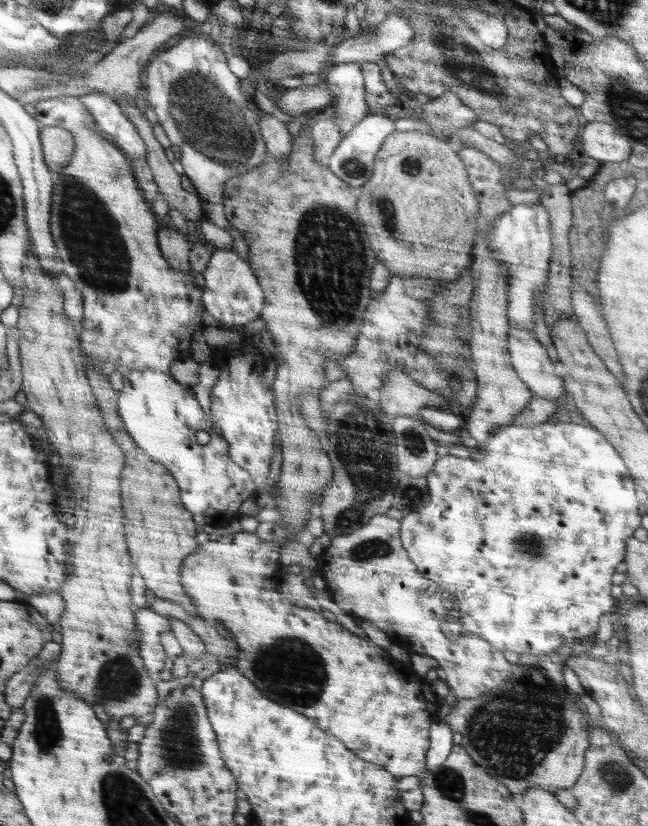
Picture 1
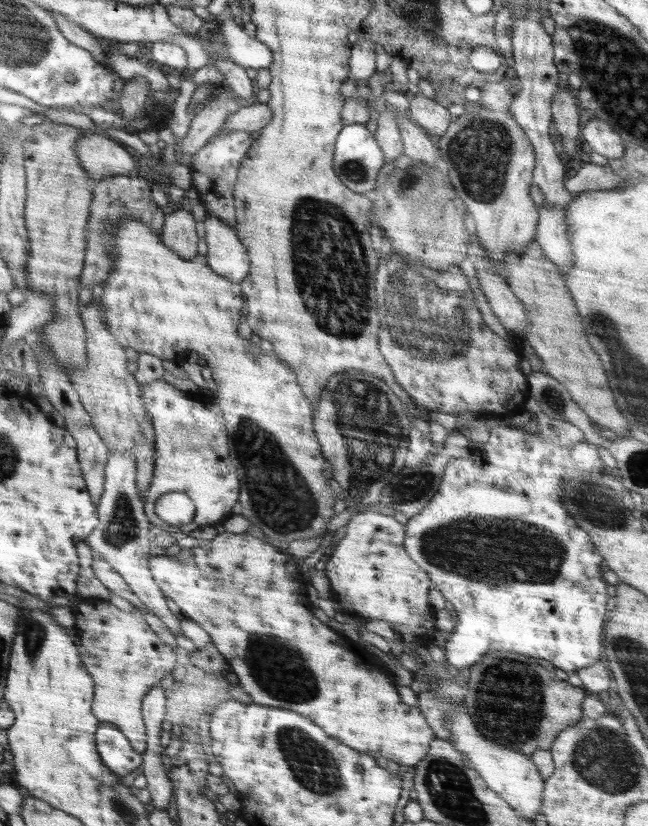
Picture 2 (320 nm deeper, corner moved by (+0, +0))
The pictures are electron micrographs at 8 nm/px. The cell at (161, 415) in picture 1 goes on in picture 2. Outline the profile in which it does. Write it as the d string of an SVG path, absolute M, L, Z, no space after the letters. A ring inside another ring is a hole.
M164 379L142 384L143 403L156 430L156 471L153 483L145 500L146 517L167 533L191 532L200 526L209 526L226 520L239 500L240 480L229 457L229 435L220 410L220 432L218 412L212 404L192 400L186 392L170 386ZM170 492L186 494L194 504L195 514L188 524L168 524L158 518L155 503L160 496Z

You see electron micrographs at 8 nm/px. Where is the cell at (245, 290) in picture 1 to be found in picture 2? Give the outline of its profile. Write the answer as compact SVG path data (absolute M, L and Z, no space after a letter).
M208 214L204 221L208 252L205 256L214 273L240 284L249 274L249 256L235 229L217 216Z

